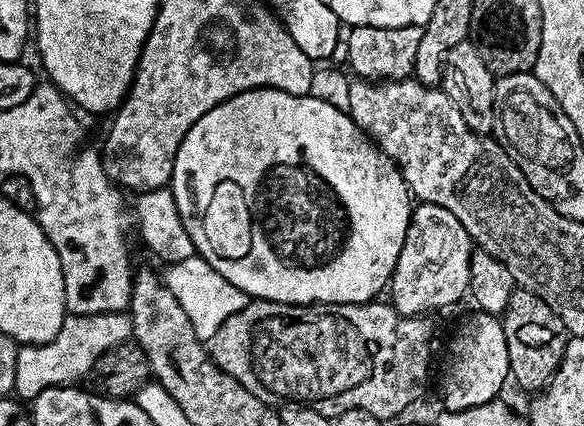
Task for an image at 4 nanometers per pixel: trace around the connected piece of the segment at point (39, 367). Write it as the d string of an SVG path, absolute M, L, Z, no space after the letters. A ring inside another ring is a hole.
M128 313L83 314L66 325L60 337L44 346L22 345L18 349L18 395L35 400L43 391L80 383L80 378L98 369L102 358L116 346L124 346L134 337L133 319Z

